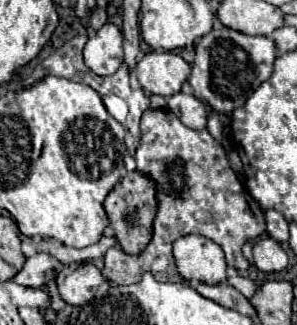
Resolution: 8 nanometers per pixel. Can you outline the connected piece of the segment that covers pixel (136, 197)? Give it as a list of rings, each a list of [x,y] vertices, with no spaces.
[[[139,171],[127,173],[121,179],[121,183],[107,195],[105,211],[109,215],[111,227],[115,229],[115,239],[127,255],[139,255],[147,247],[147,243],[153,235],[155,203],[157,203],[157,199],[155,199],[153,183],[149,183],[149,179],[145,179],[145,175],[141,175]]]

